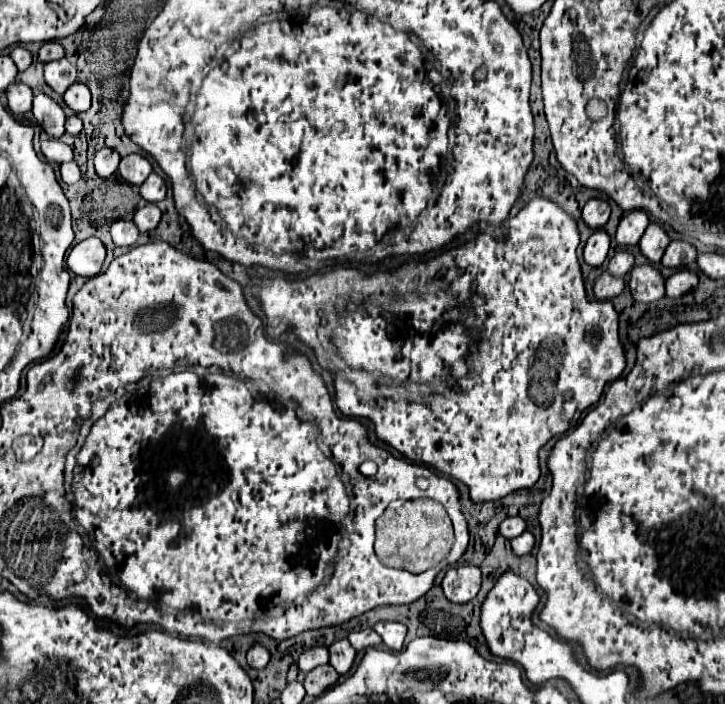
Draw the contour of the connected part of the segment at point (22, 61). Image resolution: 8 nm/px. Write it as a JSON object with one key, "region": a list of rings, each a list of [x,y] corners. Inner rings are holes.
{"region":[[[16,46],[16,48],[10,52],[10,58],[14,60],[18,72],[24,72],[24,70],[32,64],[32,54],[30,54],[26,48],[22,48],[22,46]]]}

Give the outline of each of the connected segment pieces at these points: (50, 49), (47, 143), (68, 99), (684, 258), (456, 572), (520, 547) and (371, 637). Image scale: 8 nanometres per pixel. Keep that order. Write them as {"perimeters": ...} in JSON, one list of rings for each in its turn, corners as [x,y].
{"perimeters":[[[[46,42],[42,44],[40,52],[38,52],[38,62],[46,64],[46,62],[52,62],[52,60],[60,60],[64,58],[64,50],[58,42]]],[[[44,140],[42,142],[42,154],[46,156],[48,162],[56,162],[56,164],[74,160],[72,148],[60,140]]],[[[80,82],[72,84],[72,86],[64,92],[62,98],[64,98],[66,106],[72,108],[76,114],[86,112],[88,106],[90,106],[90,90],[88,90],[88,86],[84,86],[84,84],[80,84]]],[[[670,242],[662,256],[664,268],[686,268],[696,260],[696,248],[688,242]]],[[[476,566],[450,568],[442,580],[444,596],[456,604],[470,602],[480,590],[480,580],[482,580],[482,574],[480,574],[480,568]]],[[[524,532],[524,534],[520,534],[518,538],[512,540],[512,552],[514,552],[516,556],[528,554],[528,552],[532,550],[532,546],[534,546],[534,536],[532,536],[530,532]]],[[[364,628],[364,630],[358,630],[358,632],[350,632],[348,640],[350,640],[350,644],[356,650],[364,650],[364,648],[372,648],[372,646],[380,646],[382,644],[382,638],[372,628]]]]}

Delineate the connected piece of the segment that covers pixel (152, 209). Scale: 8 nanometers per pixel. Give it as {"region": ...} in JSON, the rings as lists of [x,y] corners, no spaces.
{"region":[[[146,204],[140,210],[136,210],[134,214],[134,224],[140,232],[150,232],[158,226],[160,222],[160,210],[156,204]]]}

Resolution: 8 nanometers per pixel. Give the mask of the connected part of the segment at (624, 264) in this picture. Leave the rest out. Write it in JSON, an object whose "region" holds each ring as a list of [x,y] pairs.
{"region":[[[622,250],[622,252],[616,252],[612,256],[612,260],[608,262],[608,272],[612,276],[616,276],[616,278],[622,278],[622,276],[626,276],[630,272],[632,266],[634,266],[634,256],[630,252]]]}

